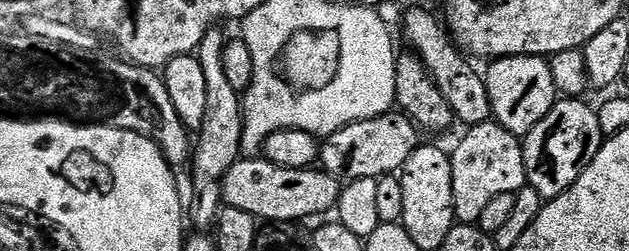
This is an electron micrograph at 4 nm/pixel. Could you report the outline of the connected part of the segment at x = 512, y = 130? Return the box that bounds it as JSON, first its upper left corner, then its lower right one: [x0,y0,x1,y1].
[484,55,558,137]

